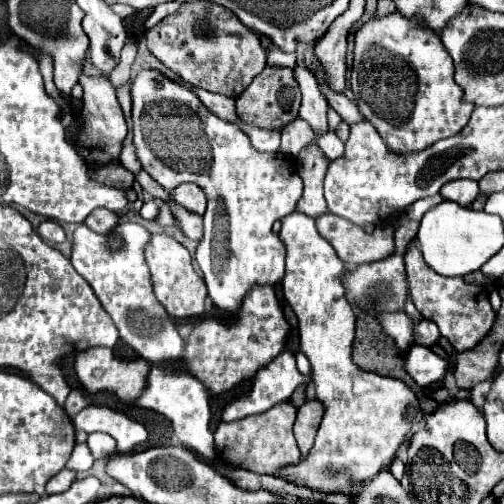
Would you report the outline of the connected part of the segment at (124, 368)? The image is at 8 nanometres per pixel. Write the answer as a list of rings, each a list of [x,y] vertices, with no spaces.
[[[92,347],[86,349],[82,353],[78,353],[76,361],[74,361],[74,371],[78,375],[78,381],[90,391],[90,393],[98,393],[98,391],[114,391],[122,401],[134,403],[134,399],[140,395],[140,391],[146,385],[146,375],[150,371],[148,361],[144,359],[136,359],[136,361],[122,361],[116,359],[112,355],[112,349],[108,347]]]

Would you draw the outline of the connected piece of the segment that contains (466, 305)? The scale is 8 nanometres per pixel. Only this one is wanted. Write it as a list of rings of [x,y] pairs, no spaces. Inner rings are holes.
[[[412,241],[406,249],[406,275],[412,303],[424,319],[438,325],[440,335],[446,337],[456,351],[472,349],[490,331],[496,313],[490,309],[486,287],[464,283],[462,277],[440,277],[438,273],[432,273],[418,251],[416,241]]]

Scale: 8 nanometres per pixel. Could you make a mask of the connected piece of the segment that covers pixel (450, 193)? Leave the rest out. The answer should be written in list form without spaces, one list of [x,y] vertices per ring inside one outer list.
[[[458,179],[458,181],[450,181],[440,189],[440,195],[444,199],[450,199],[458,205],[470,207],[474,203],[474,199],[480,195],[480,187],[476,181],[470,179]]]

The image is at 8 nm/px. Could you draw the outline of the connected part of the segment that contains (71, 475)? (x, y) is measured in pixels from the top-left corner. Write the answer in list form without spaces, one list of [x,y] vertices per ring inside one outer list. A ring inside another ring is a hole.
[[[62,469],[60,473],[56,473],[56,477],[52,477],[46,485],[46,495],[56,495],[56,493],[64,493],[70,489],[72,481],[76,479],[76,473],[70,469]]]

